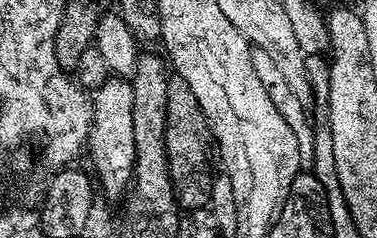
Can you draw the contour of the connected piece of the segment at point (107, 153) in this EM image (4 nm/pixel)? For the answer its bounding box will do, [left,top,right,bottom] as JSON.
[88,78,136,197]

